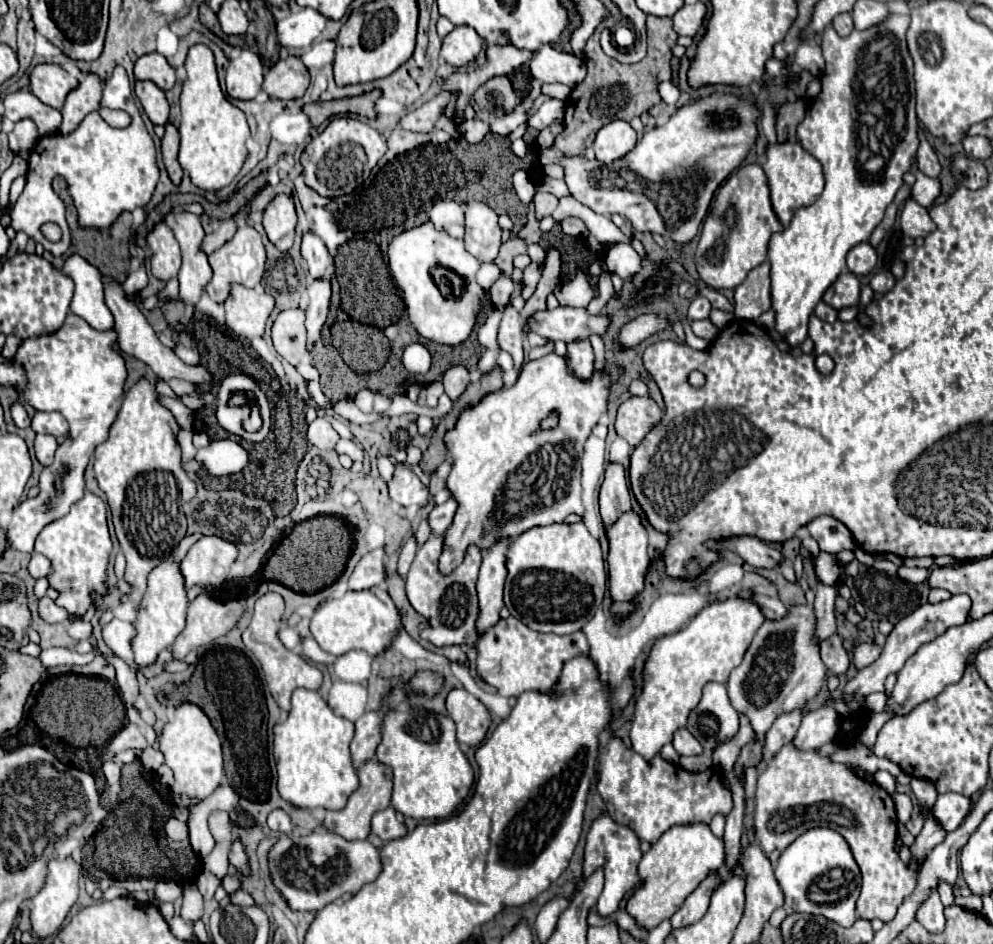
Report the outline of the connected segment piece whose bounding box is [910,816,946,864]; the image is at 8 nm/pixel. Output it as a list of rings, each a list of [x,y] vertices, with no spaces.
[[[930,816],[926,818],[926,824],[922,828],[922,832],[916,836],[914,844],[910,846],[910,860],[922,864],[926,860],[926,856],[944,840],[946,832],[940,828],[940,824]]]

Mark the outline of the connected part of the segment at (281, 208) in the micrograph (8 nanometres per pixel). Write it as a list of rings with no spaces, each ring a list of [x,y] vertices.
[[[284,194],[276,196],[264,210],[264,230],[272,244],[292,234],[296,228],[296,222],[298,222],[298,216],[290,196],[284,196]]]

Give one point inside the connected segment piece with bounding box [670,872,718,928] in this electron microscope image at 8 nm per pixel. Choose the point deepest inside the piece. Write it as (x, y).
(696, 904)

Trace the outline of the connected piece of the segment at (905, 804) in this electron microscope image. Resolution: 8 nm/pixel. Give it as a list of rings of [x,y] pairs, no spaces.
[[[898,792],[892,794],[892,800],[894,800],[894,806],[896,806],[898,820],[902,824],[906,824],[910,820],[910,814],[912,814],[912,800],[906,794],[898,794]]]

